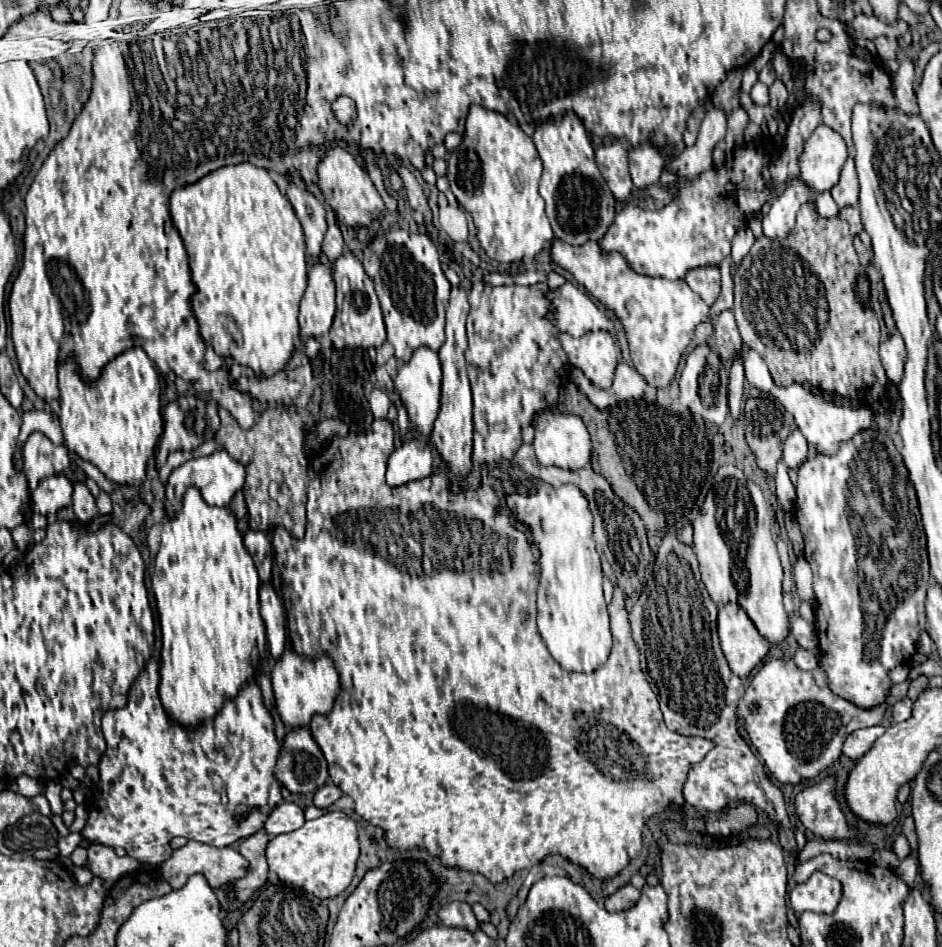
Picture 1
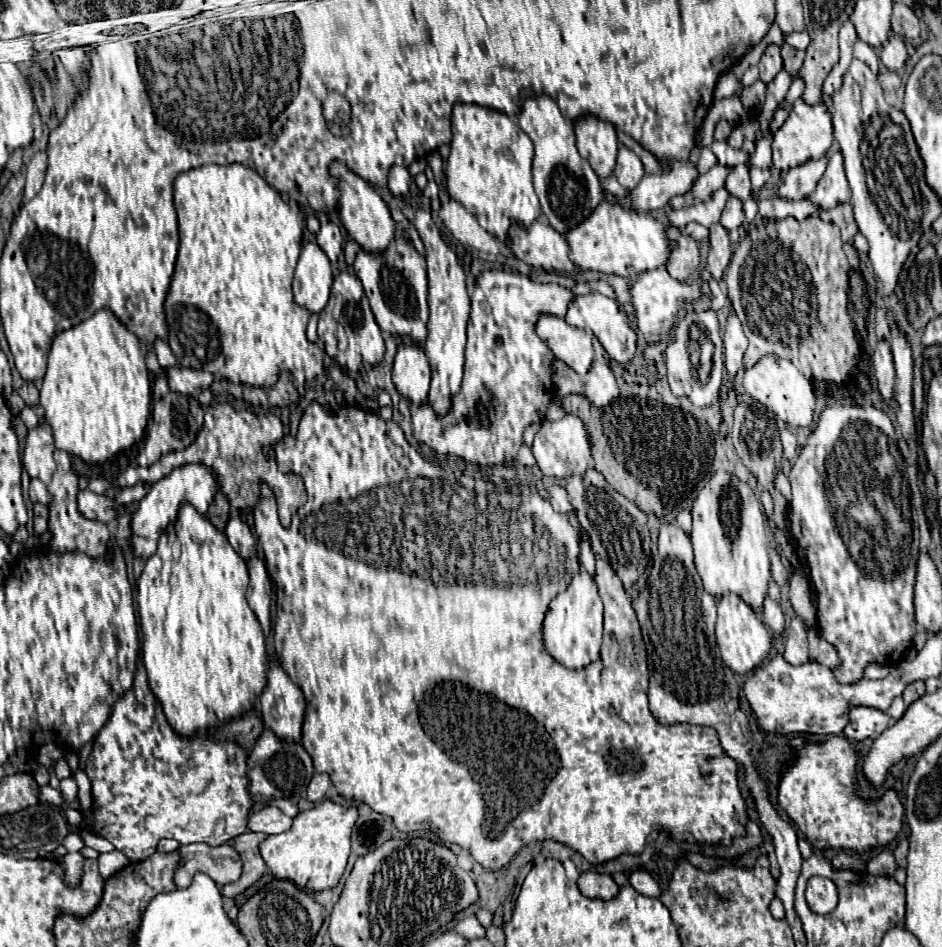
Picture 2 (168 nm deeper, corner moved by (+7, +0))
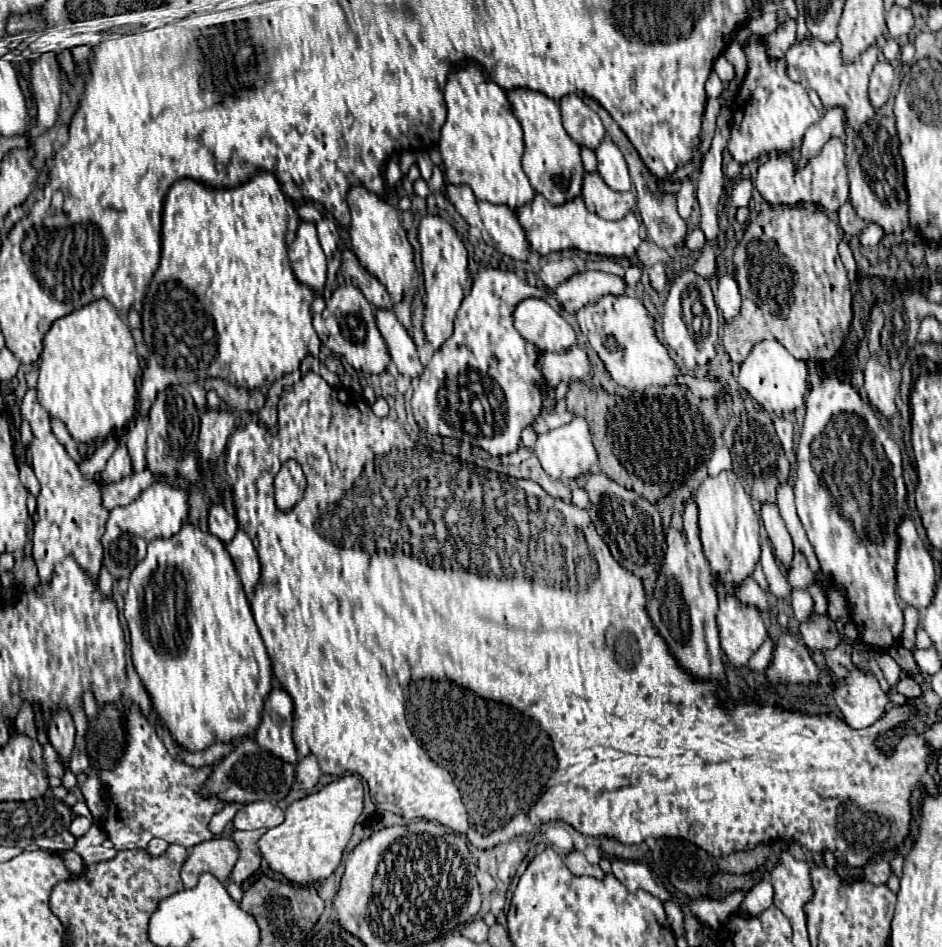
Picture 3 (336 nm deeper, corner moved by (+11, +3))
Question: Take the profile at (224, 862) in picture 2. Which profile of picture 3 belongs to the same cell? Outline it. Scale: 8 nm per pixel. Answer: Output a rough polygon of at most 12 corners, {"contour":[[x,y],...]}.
{"contour":[[230,838],[190,848],[182,866],[184,888],[202,872],[226,882],[238,860]]}

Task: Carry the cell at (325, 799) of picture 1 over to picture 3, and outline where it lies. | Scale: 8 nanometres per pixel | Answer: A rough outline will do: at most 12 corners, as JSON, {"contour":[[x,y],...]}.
{"contour":[[310,754],[296,764],[296,784],[312,790],[320,778],[318,760]]}

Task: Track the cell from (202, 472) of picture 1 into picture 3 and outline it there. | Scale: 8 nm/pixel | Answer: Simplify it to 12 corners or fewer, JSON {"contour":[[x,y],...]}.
{"contour":[[154,482],[114,508],[104,564],[130,576],[146,544],[170,538],[190,512],[188,490]]}

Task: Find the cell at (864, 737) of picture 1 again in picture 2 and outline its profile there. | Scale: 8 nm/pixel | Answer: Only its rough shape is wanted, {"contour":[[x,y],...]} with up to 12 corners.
{"contour":[[856,707],[844,735],[852,741],[878,737],[890,717],[872,707]]}

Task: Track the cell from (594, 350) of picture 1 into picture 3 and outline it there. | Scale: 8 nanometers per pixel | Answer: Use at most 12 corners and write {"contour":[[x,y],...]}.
{"contour":[[540,298],[514,310],[516,330],[542,352],[564,354],[574,328]]}

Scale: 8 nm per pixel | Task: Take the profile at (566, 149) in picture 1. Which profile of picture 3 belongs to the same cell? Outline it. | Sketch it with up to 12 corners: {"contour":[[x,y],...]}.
{"contour":[[508,92],[532,188],[562,206],[582,194],[580,146],[558,104]]}

